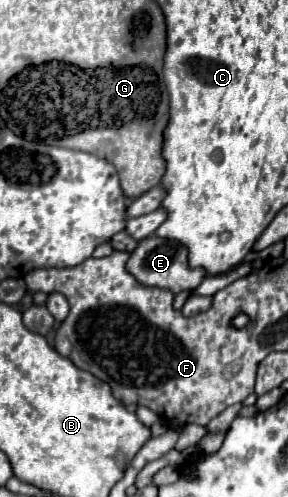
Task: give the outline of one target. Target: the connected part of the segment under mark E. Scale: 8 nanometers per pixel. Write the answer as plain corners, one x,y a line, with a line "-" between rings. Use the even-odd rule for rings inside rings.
148,236
142,242
138,242
136,250
132,250
126,262
126,270
142,286
158,286
158,288
170,290
172,294
178,294
182,290
194,290
204,278
202,268
196,268
196,270
188,268
188,250
182,244
178,244
176,240
166,240
158,236

